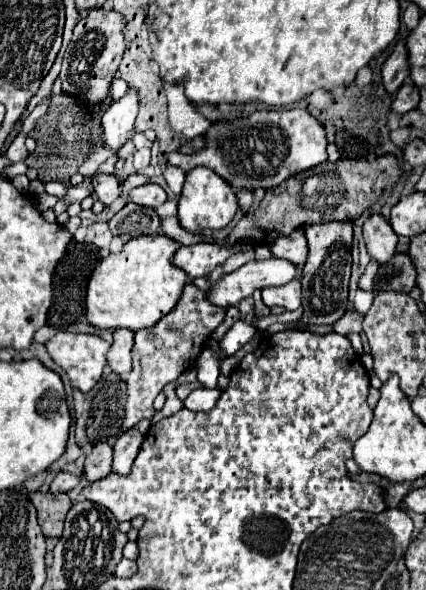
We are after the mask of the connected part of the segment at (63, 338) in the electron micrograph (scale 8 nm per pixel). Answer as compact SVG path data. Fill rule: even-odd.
M58 332L46 342L52 360L62 366L74 388L88 392L100 380L110 344L98 334Z

